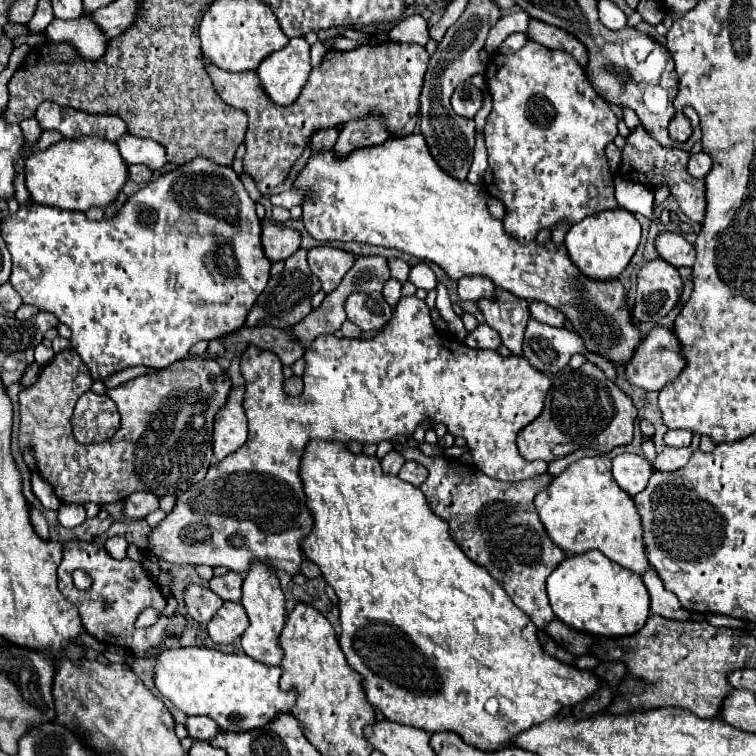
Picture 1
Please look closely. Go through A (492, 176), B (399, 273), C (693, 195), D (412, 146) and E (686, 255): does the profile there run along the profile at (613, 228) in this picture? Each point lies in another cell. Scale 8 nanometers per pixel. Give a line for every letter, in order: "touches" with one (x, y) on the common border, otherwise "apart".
A: touches (594, 214)
B: apart
C: apart
D: touches (584, 274)
E: apart

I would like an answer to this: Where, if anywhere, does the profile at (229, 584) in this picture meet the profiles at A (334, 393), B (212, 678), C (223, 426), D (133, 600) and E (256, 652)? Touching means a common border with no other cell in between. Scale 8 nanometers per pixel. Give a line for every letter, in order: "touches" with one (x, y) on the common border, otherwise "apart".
A: touches (236, 572)
B: apart
C: apart
D: apart
E: touches (241, 589)

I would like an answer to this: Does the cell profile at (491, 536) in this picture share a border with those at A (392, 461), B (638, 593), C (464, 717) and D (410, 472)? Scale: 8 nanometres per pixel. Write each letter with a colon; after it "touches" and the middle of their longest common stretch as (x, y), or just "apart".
A: touches (402, 455)
B: touches (546, 588)
C: touches (474, 561)
D: touches (423, 466)

